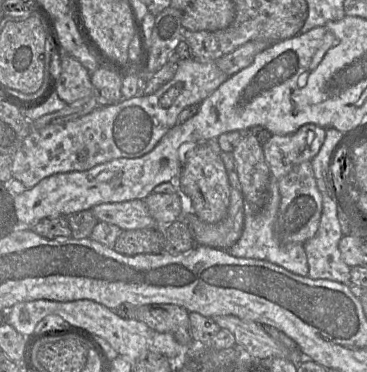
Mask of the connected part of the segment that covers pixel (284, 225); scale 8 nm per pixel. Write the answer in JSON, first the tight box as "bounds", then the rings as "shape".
{"bounds":[274,161,322,244],"shape":[[[311,161],[295,166],[287,175],[278,180],[280,204],[274,234],[283,244],[304,244],[319,228],[322,213],[322,196],[316,184]]]}

